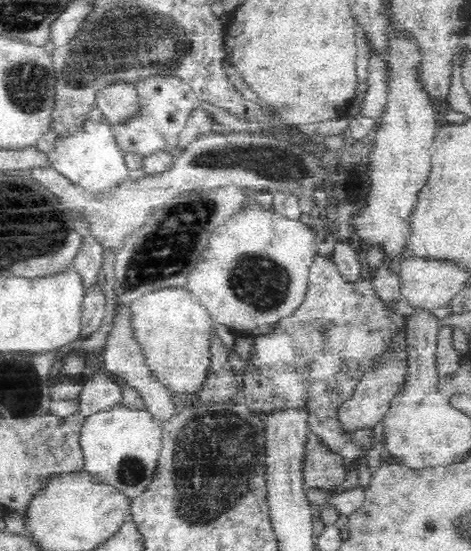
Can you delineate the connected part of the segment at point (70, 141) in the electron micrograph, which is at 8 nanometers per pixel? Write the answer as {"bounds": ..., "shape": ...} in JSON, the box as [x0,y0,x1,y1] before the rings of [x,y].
{"bounds":[48,116,134,191],"shape":[[[85,116],[82,124],[72,132],[57,135],[55,147],[48,152],[48,157],[53,163],[53,168],[85,191],[105,191],[117,189],[117,185],[125,179],[134,179],[130,176],[129,167],[126,165],[125,153],[119,141],[113,134],[112,124],[105,119],[91,119]]]}

